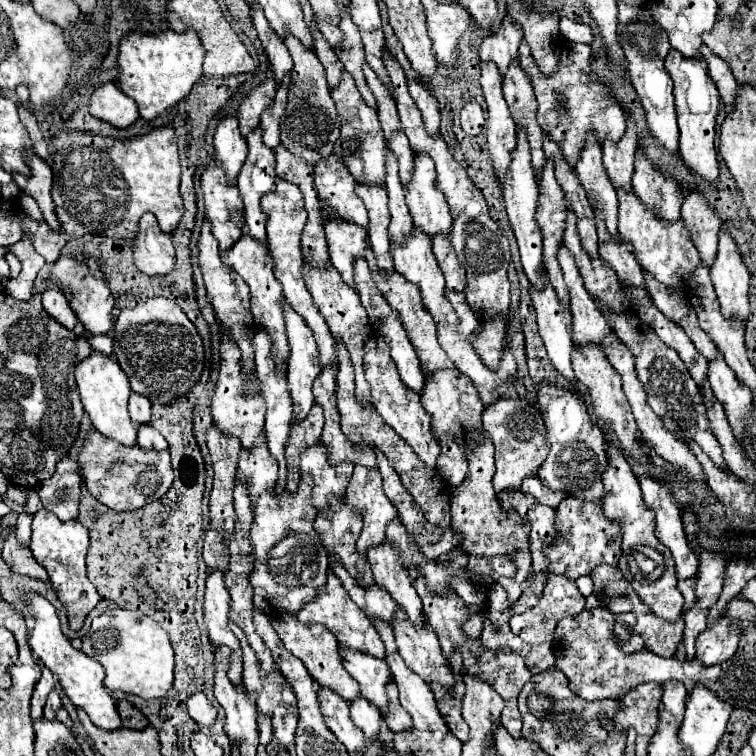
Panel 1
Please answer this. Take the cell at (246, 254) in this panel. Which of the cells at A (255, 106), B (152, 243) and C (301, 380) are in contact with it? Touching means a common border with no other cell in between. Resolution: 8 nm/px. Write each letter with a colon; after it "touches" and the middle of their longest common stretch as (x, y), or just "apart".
A: apart
B: apart
C: touches (285, 332)

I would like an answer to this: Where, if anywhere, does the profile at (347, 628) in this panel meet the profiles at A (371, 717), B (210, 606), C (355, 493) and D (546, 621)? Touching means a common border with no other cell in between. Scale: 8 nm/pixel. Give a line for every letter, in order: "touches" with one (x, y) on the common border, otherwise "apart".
A: apart
B: apart
C: apart
D: apart

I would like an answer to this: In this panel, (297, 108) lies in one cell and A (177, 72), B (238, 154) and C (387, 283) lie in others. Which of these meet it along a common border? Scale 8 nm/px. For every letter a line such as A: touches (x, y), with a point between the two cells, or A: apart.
A: apart
B: apart
C: apart

